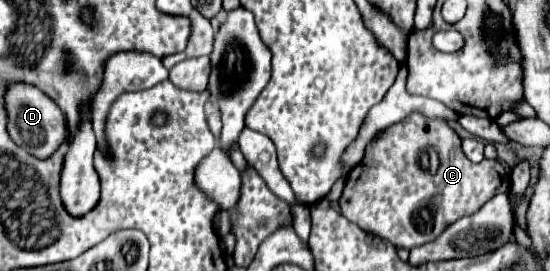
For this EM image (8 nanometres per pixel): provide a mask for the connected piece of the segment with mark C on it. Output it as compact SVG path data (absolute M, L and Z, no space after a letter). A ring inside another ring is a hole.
M421 112L409 114L405 120L389 126L377 138L373 138L359 166L355 166L345 180L345 190L339 200L341 214L353 224L371 234L383 236L397 248L415 248L437 238L449 224L461 216L477 212L497 192L509 190L509 174L497 160L483 160L473 164L461 150L461 138L443 118L427 118Z

